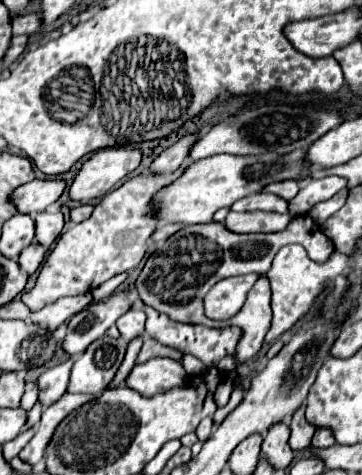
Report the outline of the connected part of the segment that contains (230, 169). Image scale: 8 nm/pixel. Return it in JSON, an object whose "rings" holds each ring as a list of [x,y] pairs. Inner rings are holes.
{"rings":[[[295,150],[291,154],[279,156],[273,152],[261,154],[261,156],[211,156],[205,160],[199,160],[187,168],[187,172],[171,184],[171,188],[163,188],[155,200],[159,202],[159,221],[157,227],[167,224],[167,222],[179,222],[183,227],[186,224],[205,224],[213,220],[213,214],[219,208],[229,208],[233,202],[261,192],[265,186],[273,182],[283,182],[283,180],[309,180],[311,174],[311,164],[305,156],[305,150]],[[171,198],[181,198],[181,200],[171,200]],[[161,222],[161,224],[159,224]]]}

